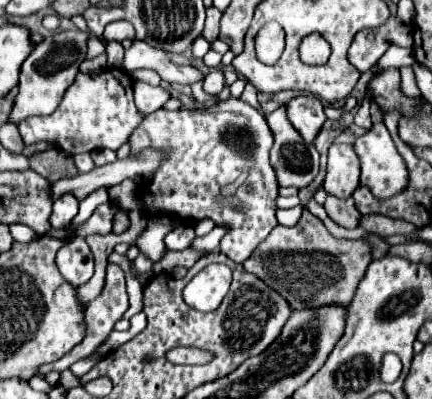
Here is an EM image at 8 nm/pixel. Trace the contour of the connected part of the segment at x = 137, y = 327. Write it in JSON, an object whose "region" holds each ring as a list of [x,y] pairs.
{"region":[[[138,313],[130,319],[130,328],[125,331],[124,338],[134,338],[141,333],[147,325],[147,318],[144,313]]]}

